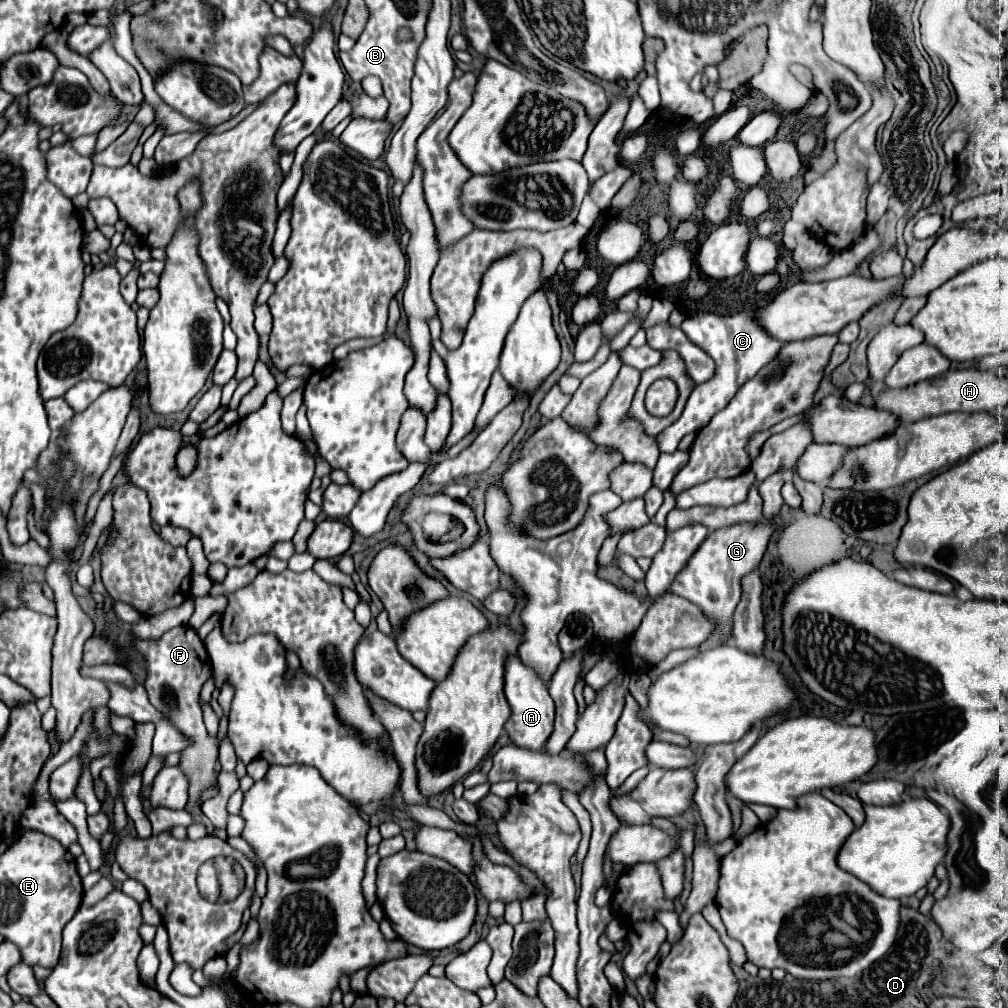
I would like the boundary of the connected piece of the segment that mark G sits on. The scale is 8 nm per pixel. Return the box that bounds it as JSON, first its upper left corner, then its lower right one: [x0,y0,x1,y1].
[649,524,775,682]

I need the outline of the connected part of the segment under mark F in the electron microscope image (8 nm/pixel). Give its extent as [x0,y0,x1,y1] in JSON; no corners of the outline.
[133,626,219,822]

